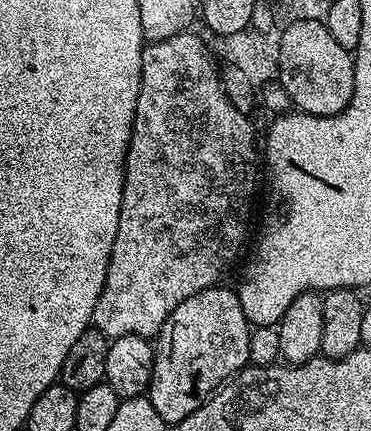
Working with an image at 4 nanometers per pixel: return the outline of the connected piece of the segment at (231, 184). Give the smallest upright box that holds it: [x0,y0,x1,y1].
[92,31,258,339]

